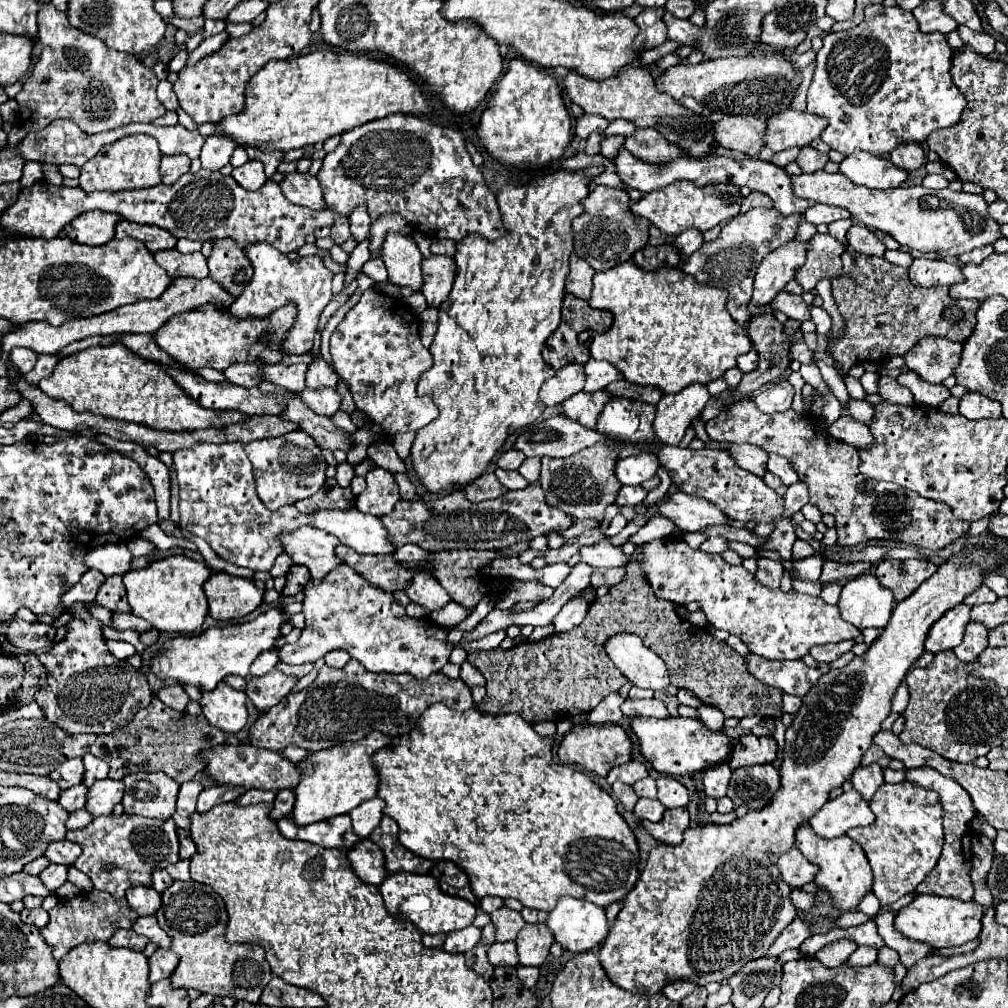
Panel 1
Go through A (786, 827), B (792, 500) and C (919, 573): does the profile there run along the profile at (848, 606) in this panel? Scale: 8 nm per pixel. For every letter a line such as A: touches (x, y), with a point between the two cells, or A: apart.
A: touches (889, 616)
B: apart
C: touches (886, 586)

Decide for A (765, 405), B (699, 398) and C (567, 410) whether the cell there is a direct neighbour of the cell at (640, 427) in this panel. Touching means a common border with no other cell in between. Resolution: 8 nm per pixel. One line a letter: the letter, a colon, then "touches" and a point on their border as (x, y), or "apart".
A: apart
B: touches (651, 424)
C: touches (600, 412)

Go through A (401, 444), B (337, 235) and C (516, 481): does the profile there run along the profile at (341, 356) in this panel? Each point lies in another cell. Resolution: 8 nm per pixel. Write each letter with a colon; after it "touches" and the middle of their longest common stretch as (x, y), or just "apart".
A: touches (402, 432)
B: apart
C: apart

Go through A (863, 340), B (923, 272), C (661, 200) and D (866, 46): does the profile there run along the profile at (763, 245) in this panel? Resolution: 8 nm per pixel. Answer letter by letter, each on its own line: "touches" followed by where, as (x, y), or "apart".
A: apart
B: apart
C: touches (730, 219)
D: apart

